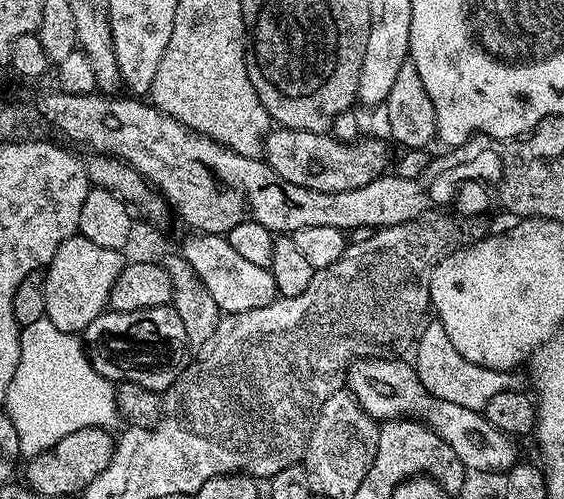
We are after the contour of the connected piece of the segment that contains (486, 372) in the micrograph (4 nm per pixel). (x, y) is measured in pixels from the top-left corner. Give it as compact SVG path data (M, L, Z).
M436 319L430 321L418 332L413 349L413 356L415 355L413 366L420 382L433 397L443 399L447 403L458 404L459 407L482 412L492 396L497 395L499 391L517 390L524 386L524 378L521 379L518 372L487 368L464 359L451 343L441 321Z

